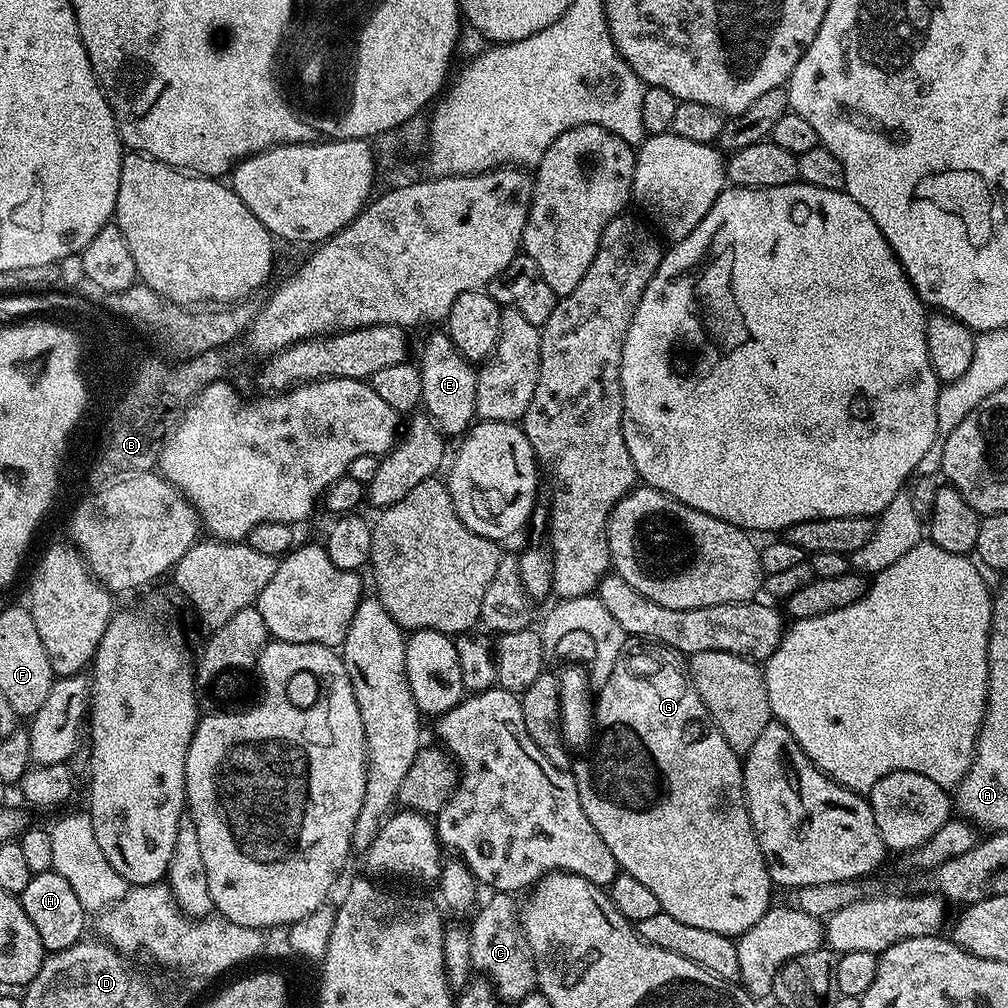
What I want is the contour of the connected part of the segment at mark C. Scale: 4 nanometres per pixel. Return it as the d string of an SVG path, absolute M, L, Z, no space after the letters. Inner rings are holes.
M492 892L489 897L485 904L483 901L475 909L471 917L472 924L468 928L470 962L483 979L492 983L497 997L501 1001L509 1000L509 1005L514 1006L519 1000L526 998L526 994L537 991L534 958L528 938L520 926L518 904L512 901L515 899L506 892Z

